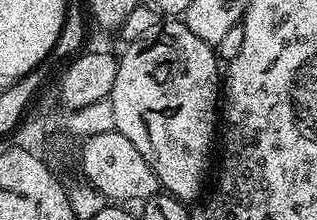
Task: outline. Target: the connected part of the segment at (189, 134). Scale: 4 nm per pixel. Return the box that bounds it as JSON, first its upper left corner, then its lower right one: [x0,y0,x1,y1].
[108,22,223,202]

